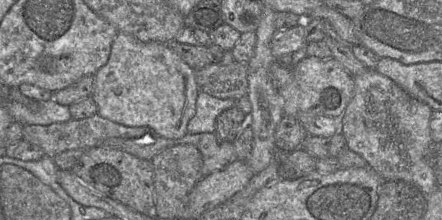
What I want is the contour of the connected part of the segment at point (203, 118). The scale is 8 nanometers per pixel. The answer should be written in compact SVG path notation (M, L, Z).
M199 91L195 115L187 126L188 133L215 133L216 118L231 107L235 107L235 99L220 99Z

